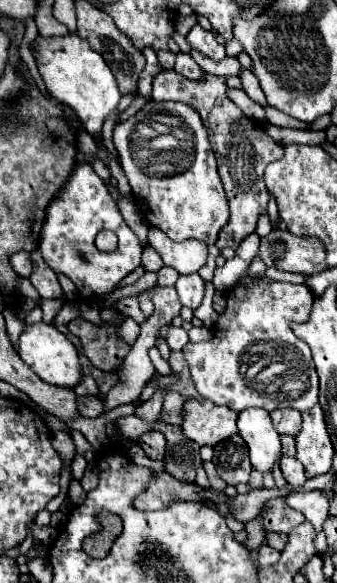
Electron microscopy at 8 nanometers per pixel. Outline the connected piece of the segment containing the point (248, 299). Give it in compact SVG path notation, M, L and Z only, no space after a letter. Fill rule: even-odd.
M245 273L239 285L227 293L227 309L219 315L213 337L183 347L197 393L233 411L243 411L247 407L261 407L267 411L281 407L297 411L311 409L317 403L319 379L309 347L295 337L291 325L309 319L313 301L315 297L305 285L279 283L265 275L251 277ZM271 363L295 363L295 367L303 363L303 369L299 367L295 373L283 369L279 375L259 379L257 375Z

